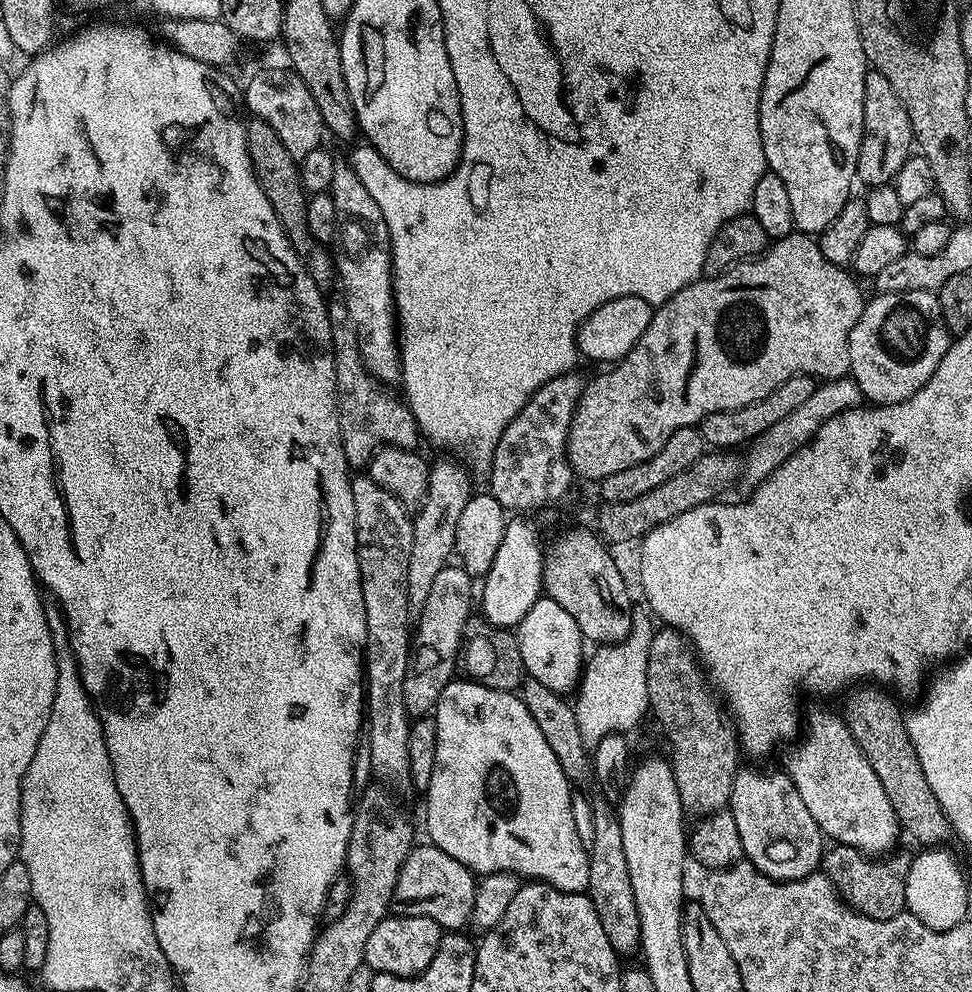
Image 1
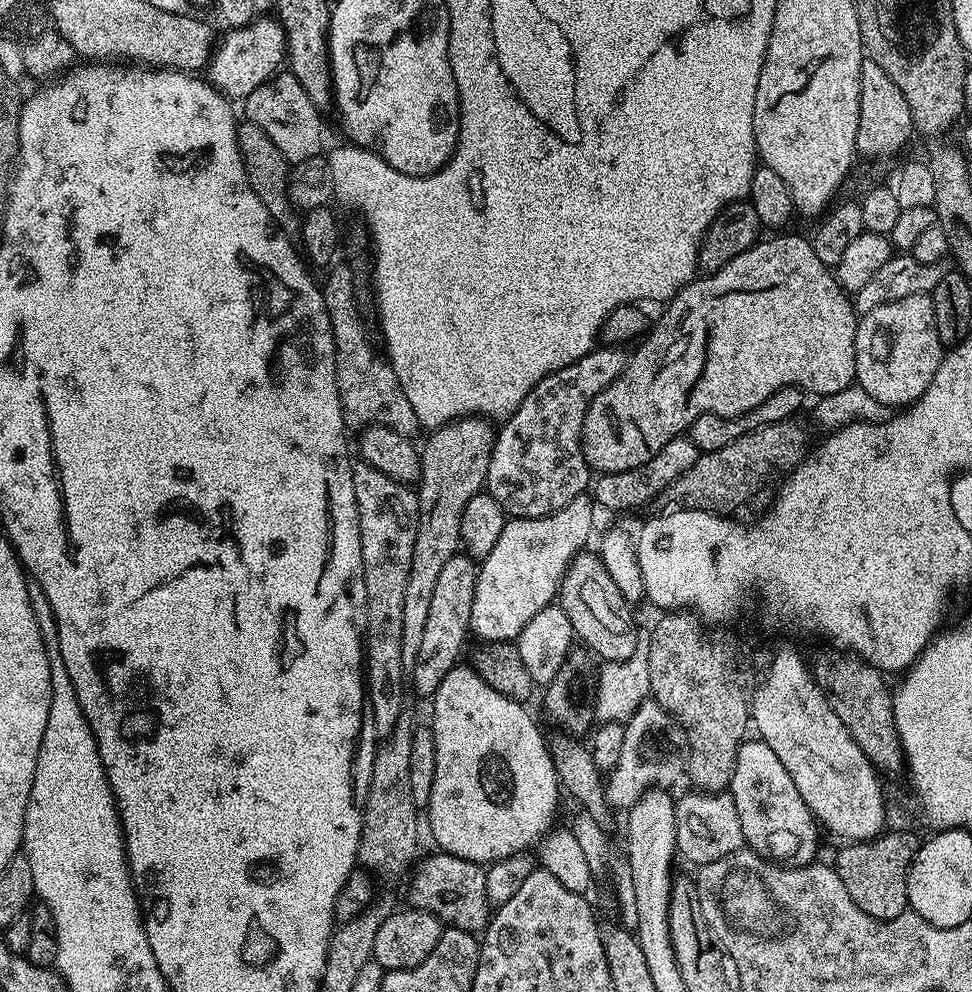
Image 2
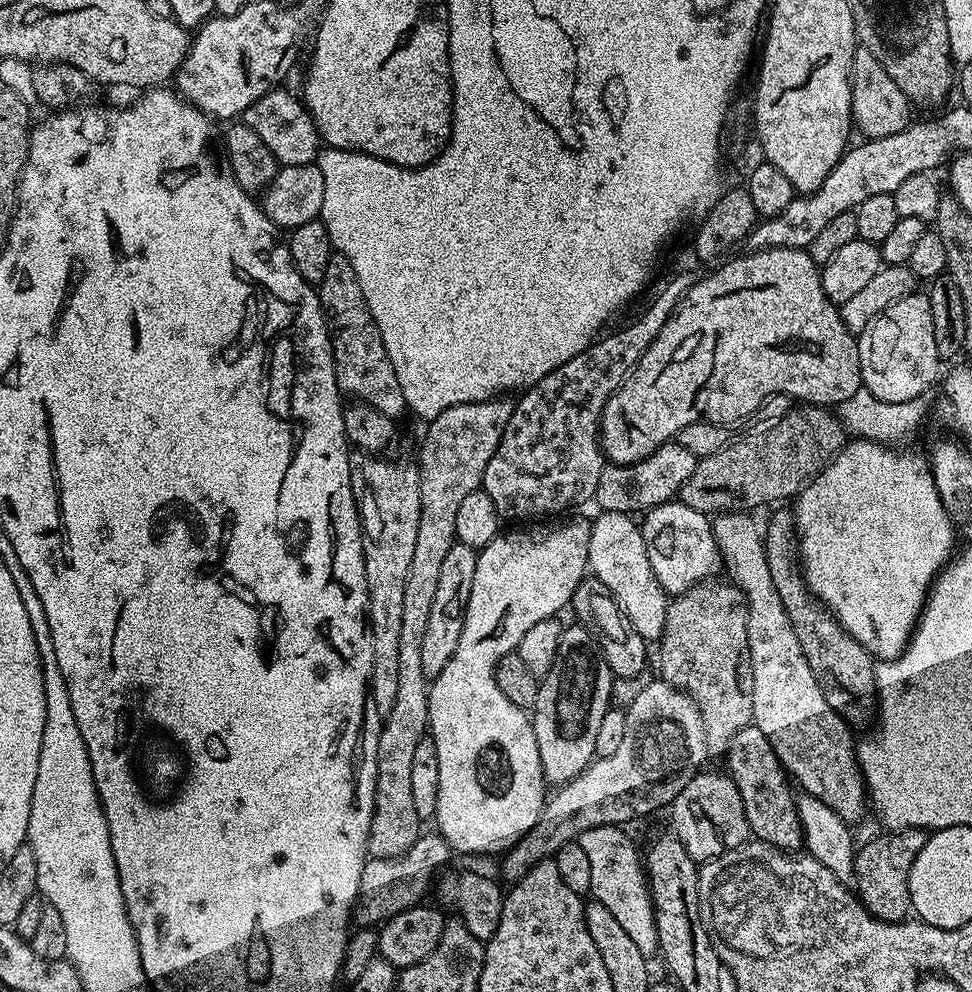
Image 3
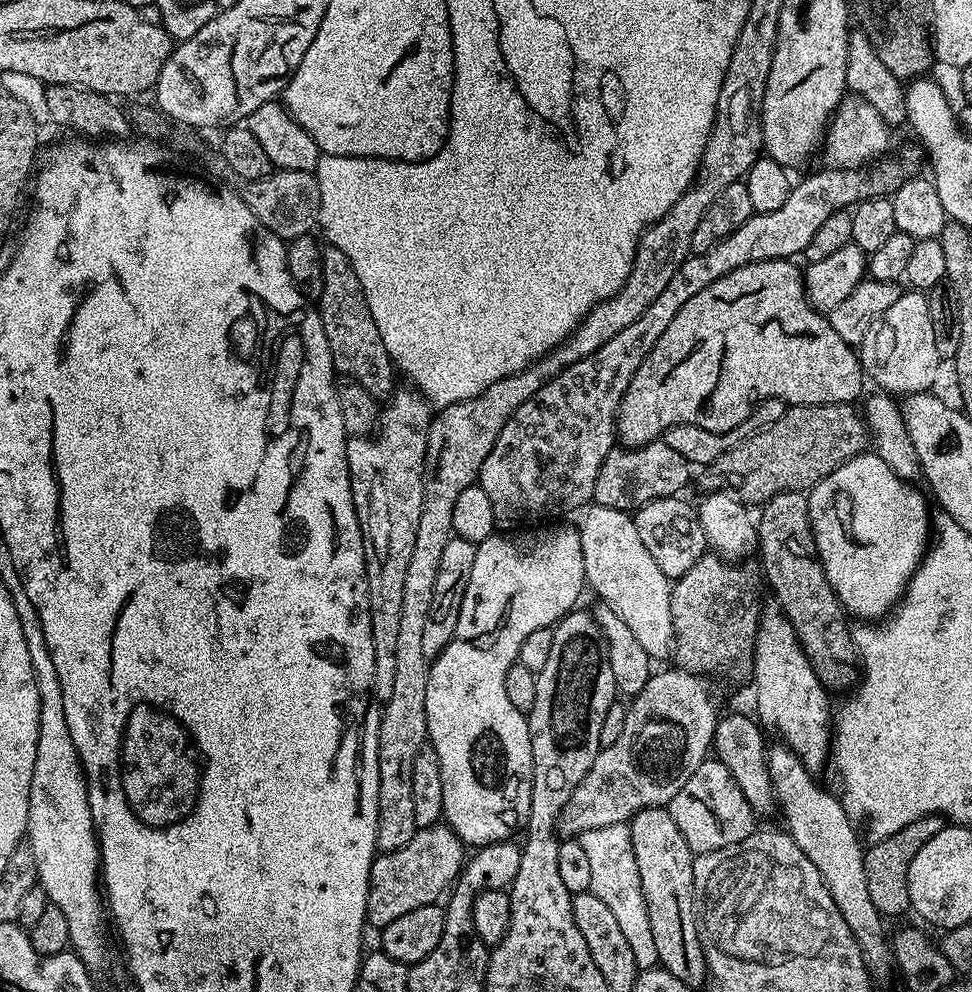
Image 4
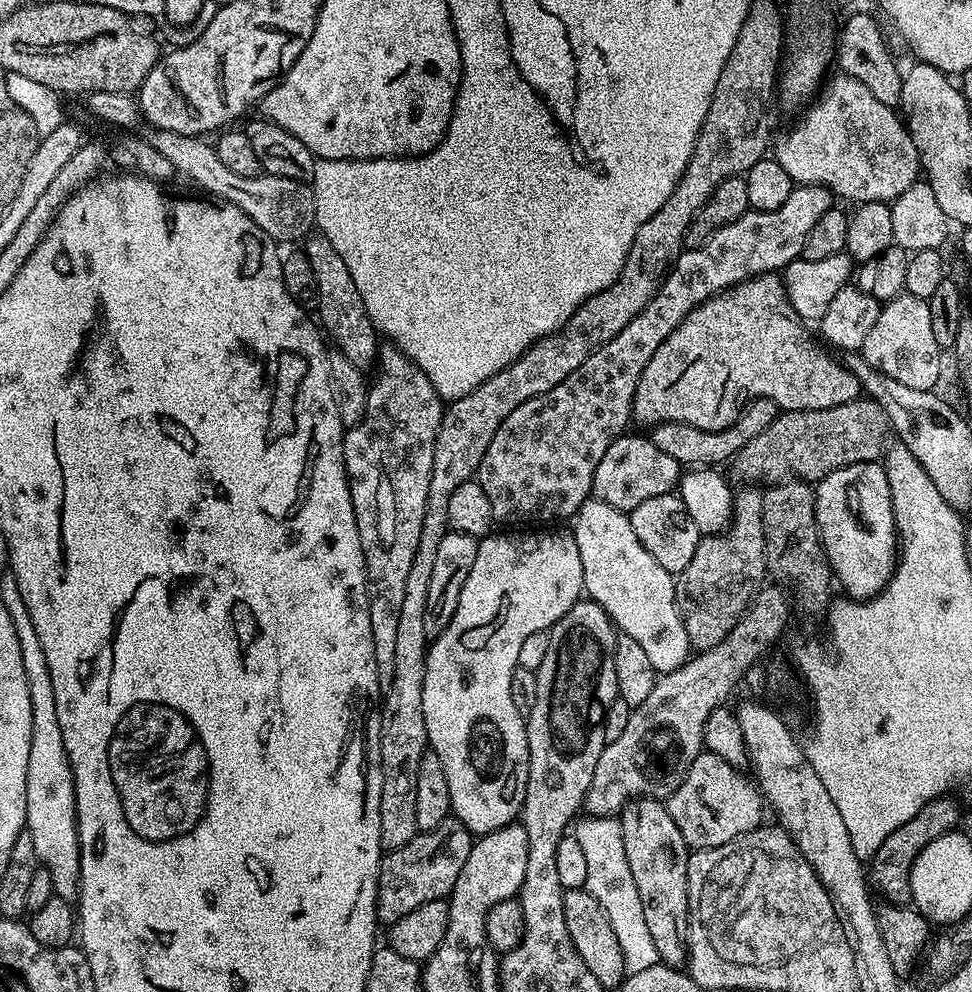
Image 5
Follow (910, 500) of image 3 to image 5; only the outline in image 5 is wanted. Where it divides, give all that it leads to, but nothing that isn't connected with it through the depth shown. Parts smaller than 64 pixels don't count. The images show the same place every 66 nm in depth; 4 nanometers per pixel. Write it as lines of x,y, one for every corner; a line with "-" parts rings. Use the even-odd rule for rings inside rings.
880,462
855,464
842,470
834,470
815,485
816,493
816,525
820,531
820,543
824,545
824,554
828,557
828,565
832,568
835,583
844,587
843,595
854,600
871,600
876,593
882,591
898,559
898,537
896,519
892,509
892,491
888,481
888,473

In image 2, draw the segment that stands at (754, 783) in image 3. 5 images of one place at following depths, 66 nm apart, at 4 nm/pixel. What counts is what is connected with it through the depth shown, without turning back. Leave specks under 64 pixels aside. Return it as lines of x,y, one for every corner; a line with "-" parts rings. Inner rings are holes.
748,738
740,745
730,791
734,806
738,806
745,845
751,851
783,868
805,868
817,859
816,847
820,844
820,836
816,833
818,821
806,802
802,802
802,794
798,794
798,786
794,786
794,778
790,778
778,754
774,754
764,740

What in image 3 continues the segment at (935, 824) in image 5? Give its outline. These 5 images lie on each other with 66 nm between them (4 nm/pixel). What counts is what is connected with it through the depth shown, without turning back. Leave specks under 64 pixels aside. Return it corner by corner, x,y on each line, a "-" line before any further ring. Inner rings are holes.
901,828
888,830
885,836
876,836
873,840
862,843
856,849
854,862
854,892
864,909
878,920
899,924
912,912
910,902
910,866
918,850
929,838
929,833
922,828

